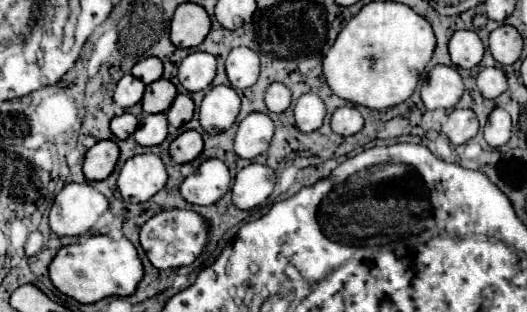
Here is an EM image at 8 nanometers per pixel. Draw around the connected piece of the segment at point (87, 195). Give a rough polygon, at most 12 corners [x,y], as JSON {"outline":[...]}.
{"outline":[[68,183],[50,209],[56,235],[82,235],[108,209],[88,183]]}

